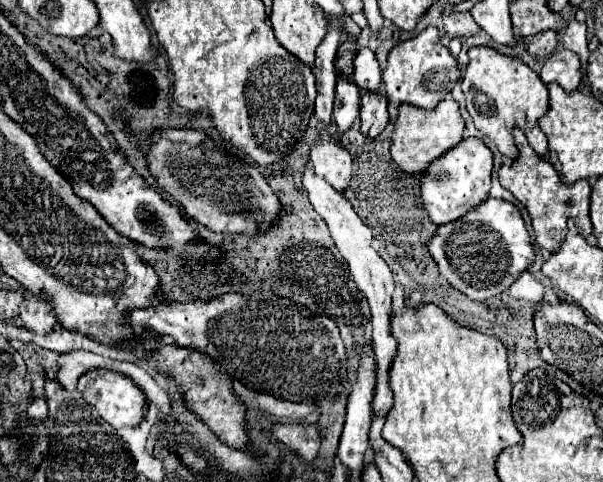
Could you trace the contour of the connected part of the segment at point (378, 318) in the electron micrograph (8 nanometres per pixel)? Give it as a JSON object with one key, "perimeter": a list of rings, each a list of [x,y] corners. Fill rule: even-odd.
{"perimeter":[[[305,168],[305,172],[303,172],[303,186],[305,186],[307,194],[309,194],[309,200],[311,200],[313,208],[315,208],[315,212],[319,216],[323,216],[323,220],[327,222],[331,238],[335,240],[337,250],[341,252],[341,256],[347,260],[351,276],[353,276],[357,288],[369,300],[371,322],[373,322],[373,350],[375,350],[375,356],[377,356],[377,388],[375,388],[375,398],[373,398],[373,412],[379,414],[379,416],[385,416],[389,412],[391,404],[393,404],[393,394],[391,394],[389,384],[387,384],[387,370],[389,370],[389,364],[391,364],[391,360],[395,356],[395,350],[397,350],[397,342],[389,334],[391,294],[393,294],[393,288],[395,288],[393,274],[391,274],[389,266],[385,264],[385,260],[371,246],[371,242],[373,242],[371,228],[361,222],[361,218],[357,216],[357,212],[353,210],[351,202],[345,196],[341,196],[325,180],[315,176],[311,168]]]}

